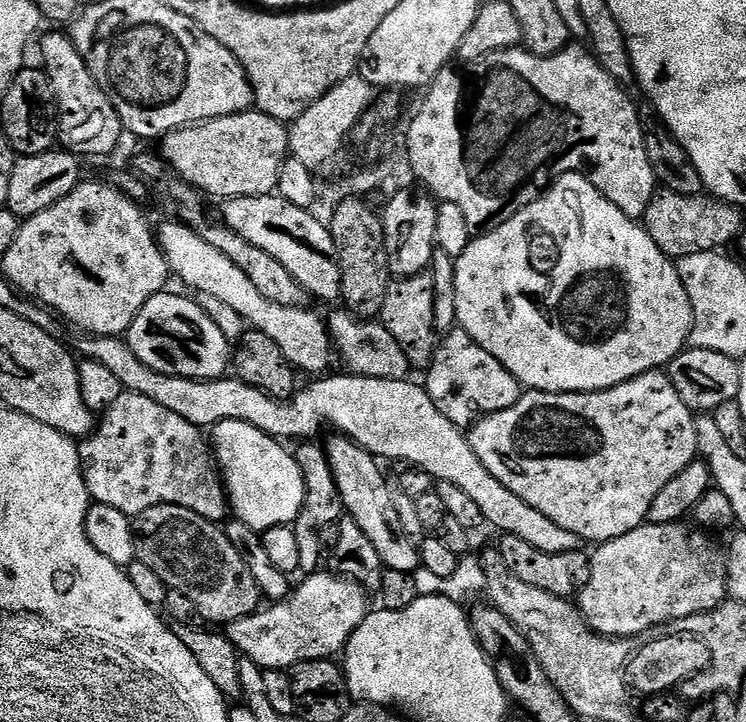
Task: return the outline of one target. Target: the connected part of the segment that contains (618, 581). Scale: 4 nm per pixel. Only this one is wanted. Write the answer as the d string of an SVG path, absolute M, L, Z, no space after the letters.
M688 522L672 524L645 523L622 538L603 541L592 556L592 581L586 589L587 611L596 615L594 624L607 636L627 638L650 630L672 620L690 618L694 614L709 612L729 599L728 582L730 567L725 549L707 536L700 526L691 528Z

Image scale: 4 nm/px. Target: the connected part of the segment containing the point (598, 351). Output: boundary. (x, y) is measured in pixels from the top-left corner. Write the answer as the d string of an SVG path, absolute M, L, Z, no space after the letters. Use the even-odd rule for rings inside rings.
M579 171L568 172L566 175L558 177L548 191L543 192L534 202L530 202L530 206L526 206L518 214L514 214L514 218L510 218L505 224L495 225L491 230L488 230L492 232L486 233L485 236L477 235L467 250L458 256L458 263L454 268L458 289L459 315L460 312L464 315L465 322L474 331L492 332L493 338L504 347L505 353L503 352L503 355L525 377L528 375L536 383L533 385L540 390L601 392L604 388L613 388L630 378L638 378L638 374L663 369L668 366L664 364L670 363L671 360L673 363L680 353L689 347L690 341L688 339L692 336L692 296L688 293L687 286L684 285L685 277L682 275L677 261L675 259L672 261L656 245L657 237L651 231L648 233L642 225L635 224L610 197L603 196L599 186L588 176L591 175ZM544 235L548 235L560 247L560 257L557 258L556 265L549 272L543 272L539 262L536 261L536 240L542 239Z

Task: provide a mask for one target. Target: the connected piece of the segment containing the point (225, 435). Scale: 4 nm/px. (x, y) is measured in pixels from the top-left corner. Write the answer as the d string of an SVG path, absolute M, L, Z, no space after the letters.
M221 419L214 435L214 451L222 469L223 479L226 481L227 491L236 500L245 496L256 503L260 511L260 520L269 530L281 525L291 525L299 518L300 511L305 511L308 499L308 482L304 479L304 472L300 469L300 461L283 448L285 446L275 435L264 432L258 425L243 419Z

